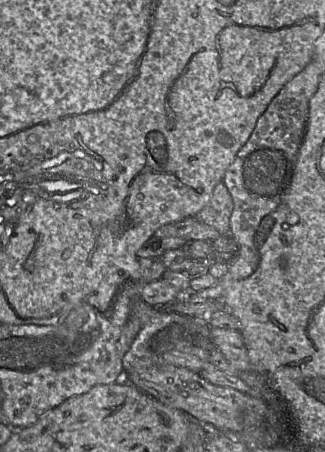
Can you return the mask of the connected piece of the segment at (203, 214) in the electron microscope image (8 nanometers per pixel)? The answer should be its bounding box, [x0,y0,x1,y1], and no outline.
[193,181,233,235]

